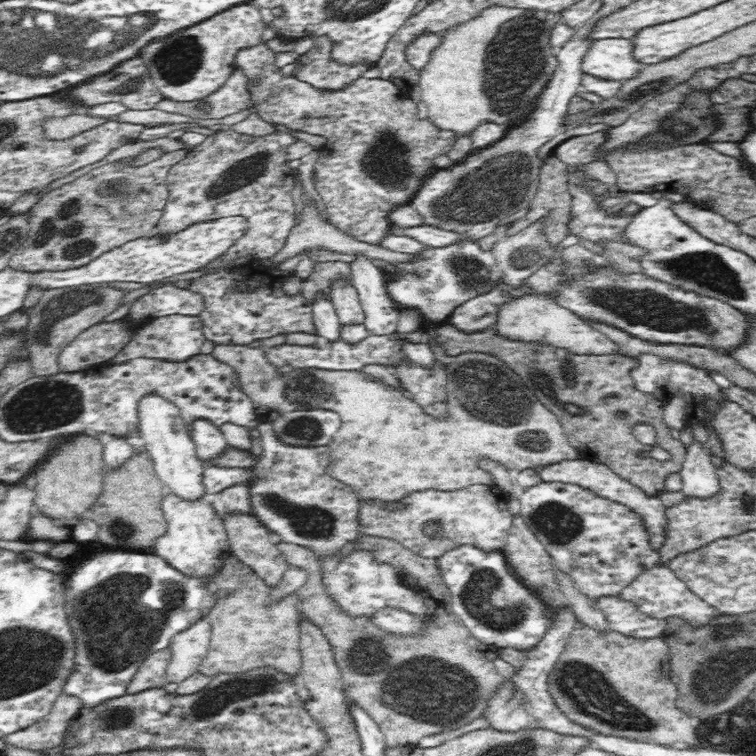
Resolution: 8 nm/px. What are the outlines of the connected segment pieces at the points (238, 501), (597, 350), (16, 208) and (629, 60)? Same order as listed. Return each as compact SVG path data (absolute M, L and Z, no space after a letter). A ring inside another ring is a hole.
M236 482L228 486L226 490L218 494L204 494L206 500L216 508L218 516L226 516L230 512L240 512L240 514L252 514L252 502L250 502L250 484Z
M524 296L518 300L512 300L508 306L500 308L498 322L492 326L498 336L504 336L512 342L524 342L524 344L550 344L552 348L570 352L574 356L606 356L614 354L620 356L616 350L616 342L610 340L604 332L590 328L582 320L578 320L572 312L562 308L554 302L550 296Z
M166 136L166 138L158 138L158 140L128 142L128 144L120 146L120 148L116 148L116 150L112 150L104 160L100 160L100 162L96 162L96 164L90 164L90 166L84 166L84 168L80 168L80 170L76 170L76 172L72 172L72 174L68 174L68 176L64 176L64 178L52 182L44 192L22 196L20 200L16 200L16 202L10 206L10 212L14 212L14 214L28 214L28 210L30 210L34 204L40 202L42 194L46 194L46 192L50 192L50 190L54 190L54 188L60 188L60 186L64 186L64 184L68 184L68 182L80 178L82 174L86 174L86 172L90 172L90 170L94 170L94 168L100 168L100 166L104 166L104 164L110 164L110 162L116 162L116 160L122 160L122 158L136 158L136 156L148 152L148 150L174 152L174 150L180 150L180 148L188 148L188 150L190 150L190 146L186 146L182 140L172 140L172 138L168 138L168 136Z
M624 38L592 40L582 56L582 70L600 82L630 82L646 64L634 58L634 42Z

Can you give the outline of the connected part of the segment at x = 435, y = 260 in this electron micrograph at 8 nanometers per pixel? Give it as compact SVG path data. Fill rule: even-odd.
M458 240L442 248L426 246L408 262L390 264L386 296L394 302L398 312L416 310L422 318L422 328L438 328L448 324L456 308L476 296L492 292L504 278L492 250L482 250L478 240Z

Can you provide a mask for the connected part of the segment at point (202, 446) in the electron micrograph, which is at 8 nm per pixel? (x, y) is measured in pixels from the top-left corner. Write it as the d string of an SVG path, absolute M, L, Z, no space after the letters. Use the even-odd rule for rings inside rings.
M194 422L190 432L196 442L196 454L204 462L216 460L230 448L222 430L218 426L212 426L212 422Z

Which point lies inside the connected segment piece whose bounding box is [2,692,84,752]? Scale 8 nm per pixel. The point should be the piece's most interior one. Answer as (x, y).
(47, 734)

